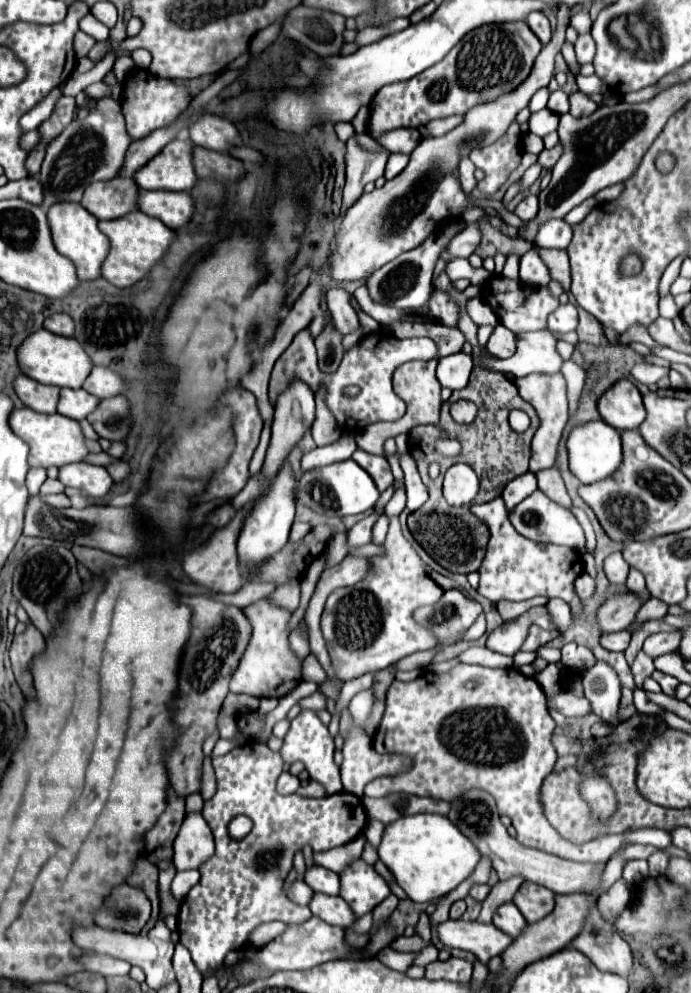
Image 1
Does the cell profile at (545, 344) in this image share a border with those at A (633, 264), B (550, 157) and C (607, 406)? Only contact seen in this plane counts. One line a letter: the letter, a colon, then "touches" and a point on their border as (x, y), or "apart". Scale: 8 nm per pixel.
A: apart
B: apart
C: apart

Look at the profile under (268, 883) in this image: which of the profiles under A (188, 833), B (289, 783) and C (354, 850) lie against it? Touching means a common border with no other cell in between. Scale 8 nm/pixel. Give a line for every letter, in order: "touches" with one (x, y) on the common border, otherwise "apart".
A: touches (212, 836)
B: touches (284, 794)
C: touches (338, 846)

